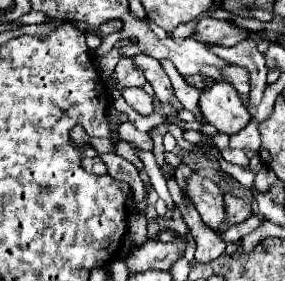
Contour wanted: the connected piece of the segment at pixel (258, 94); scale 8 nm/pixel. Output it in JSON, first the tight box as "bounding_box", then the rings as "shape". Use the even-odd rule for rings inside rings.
{"bounding_box":[205,39,268,115],"shape":[[[244,39],[240,41],[238,45],[234,47],[222,47],[219,45],[205,45],[207,49],[210,49],[212,53],[216,53],[218,57],[226,57],[226,61],[232,65],[238,65],[238,67],[246,67],[246,71],[250,73],[250,81],[252,81],[252,89],[250,89],[250,113],[254,115],[256,113],[256,107],[260,105],[260,99],[264,95],[264,89],[266,89],[266,73],[268,73],[268,67],[266,67],[266,57],[264,53],[260,53],[256,49],[256,43],[250,41],[250,39]]]}

